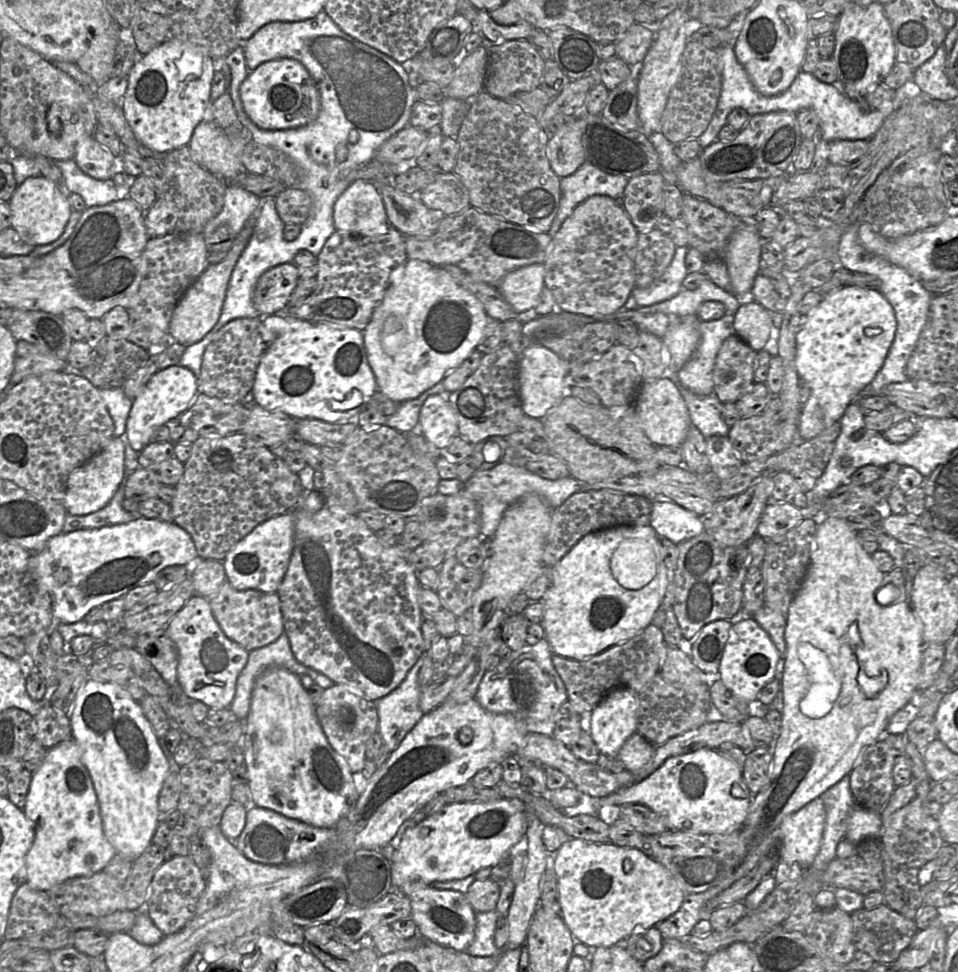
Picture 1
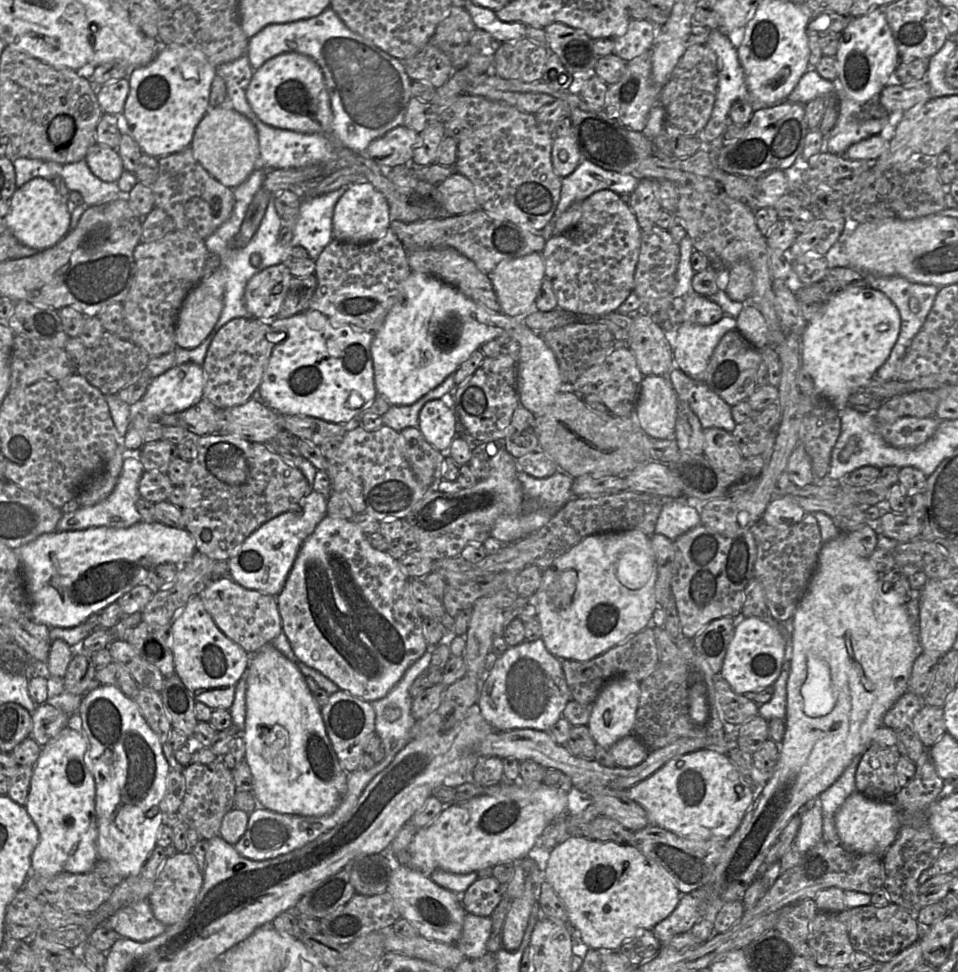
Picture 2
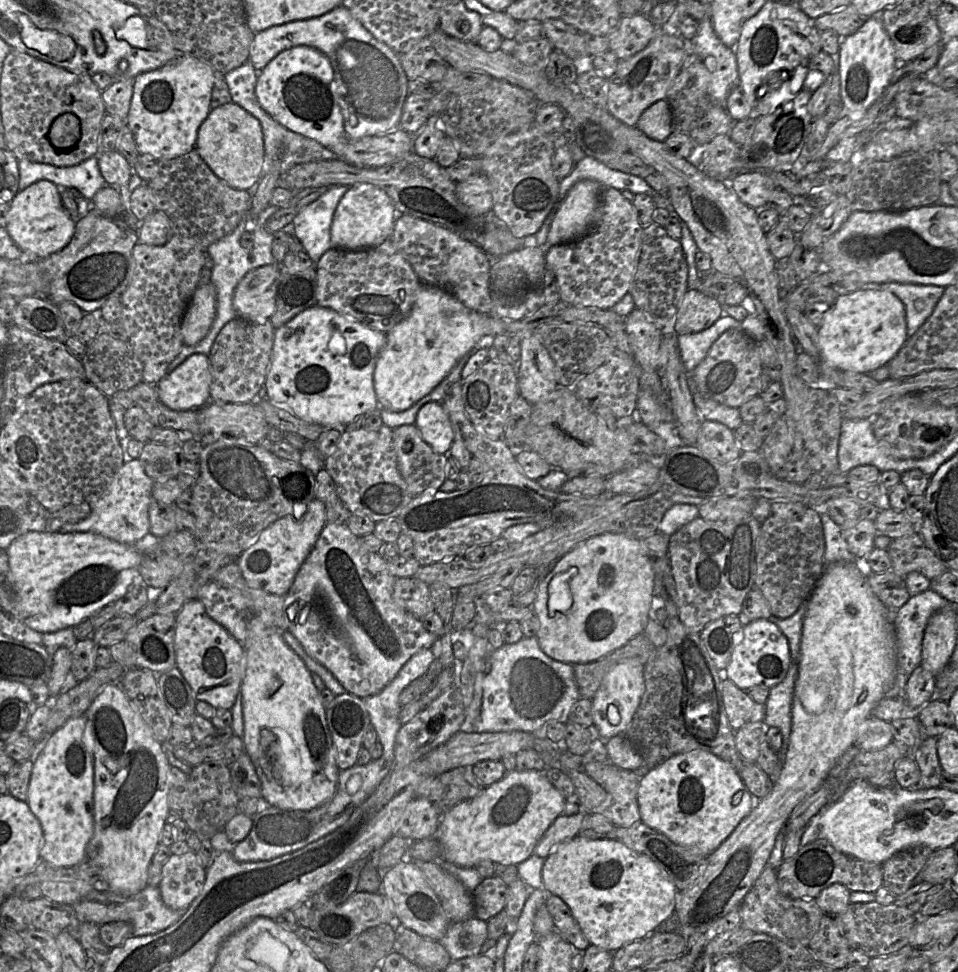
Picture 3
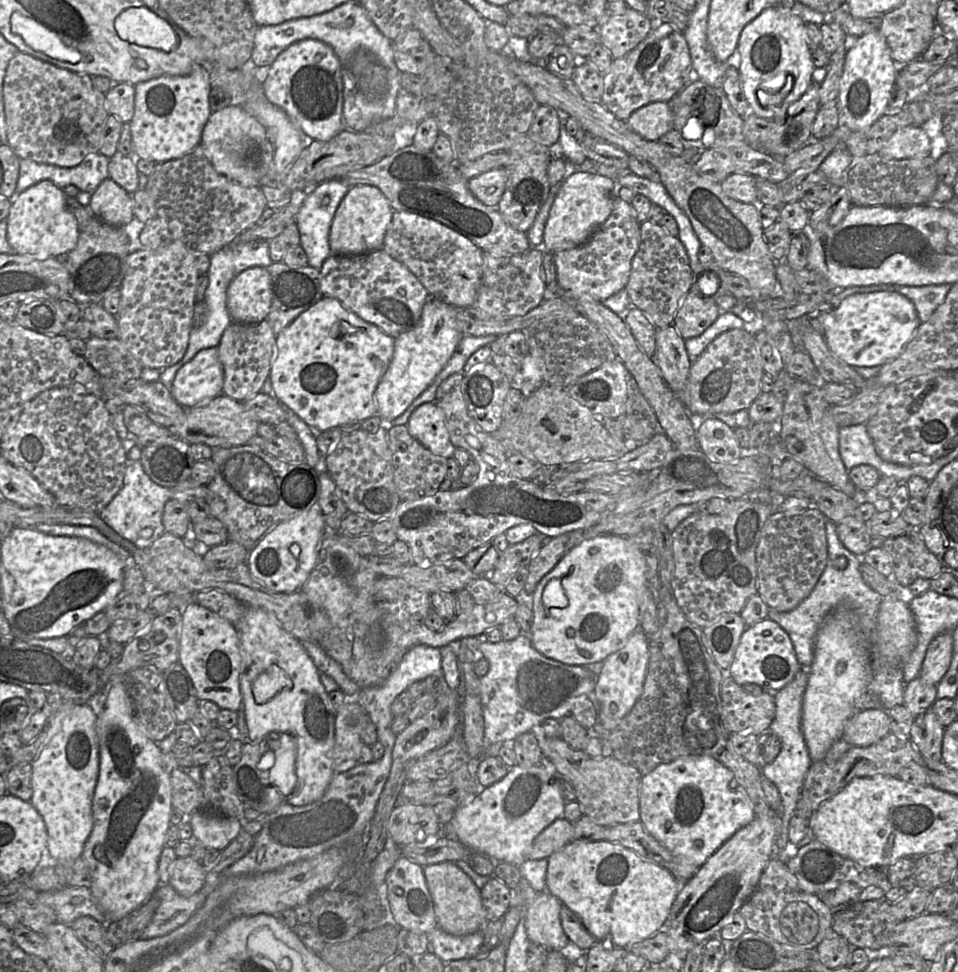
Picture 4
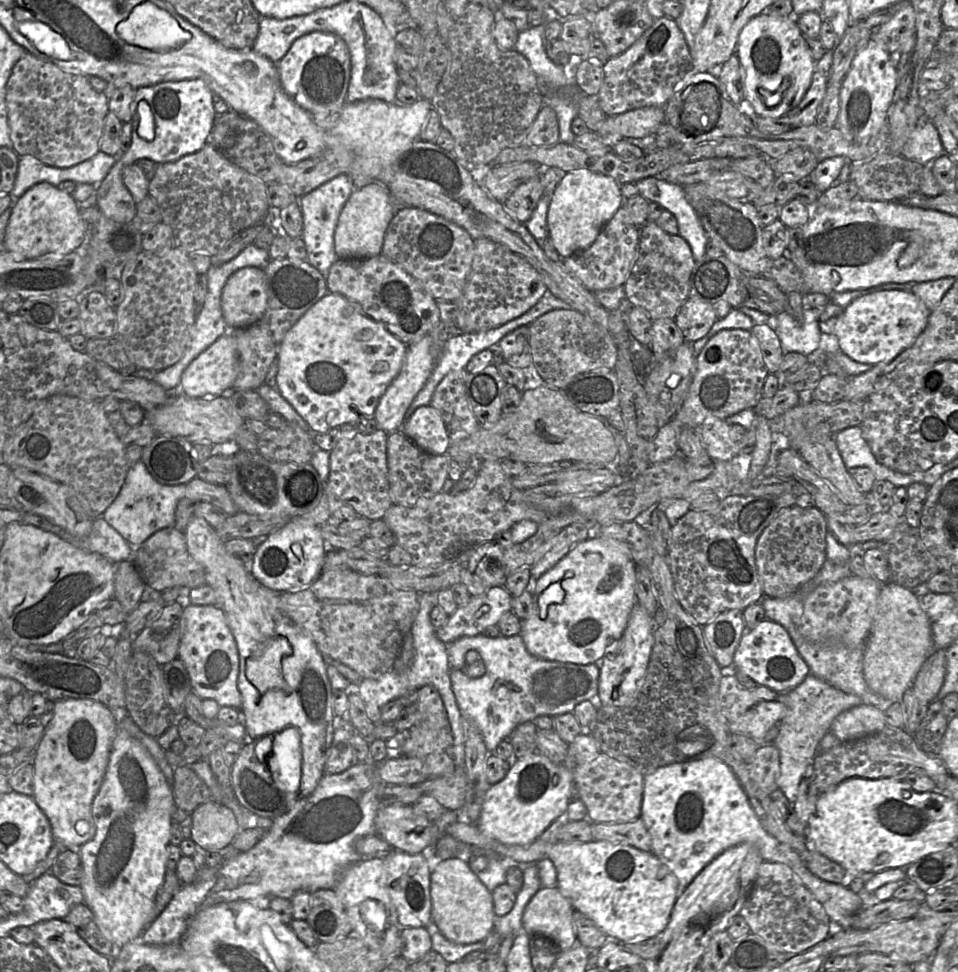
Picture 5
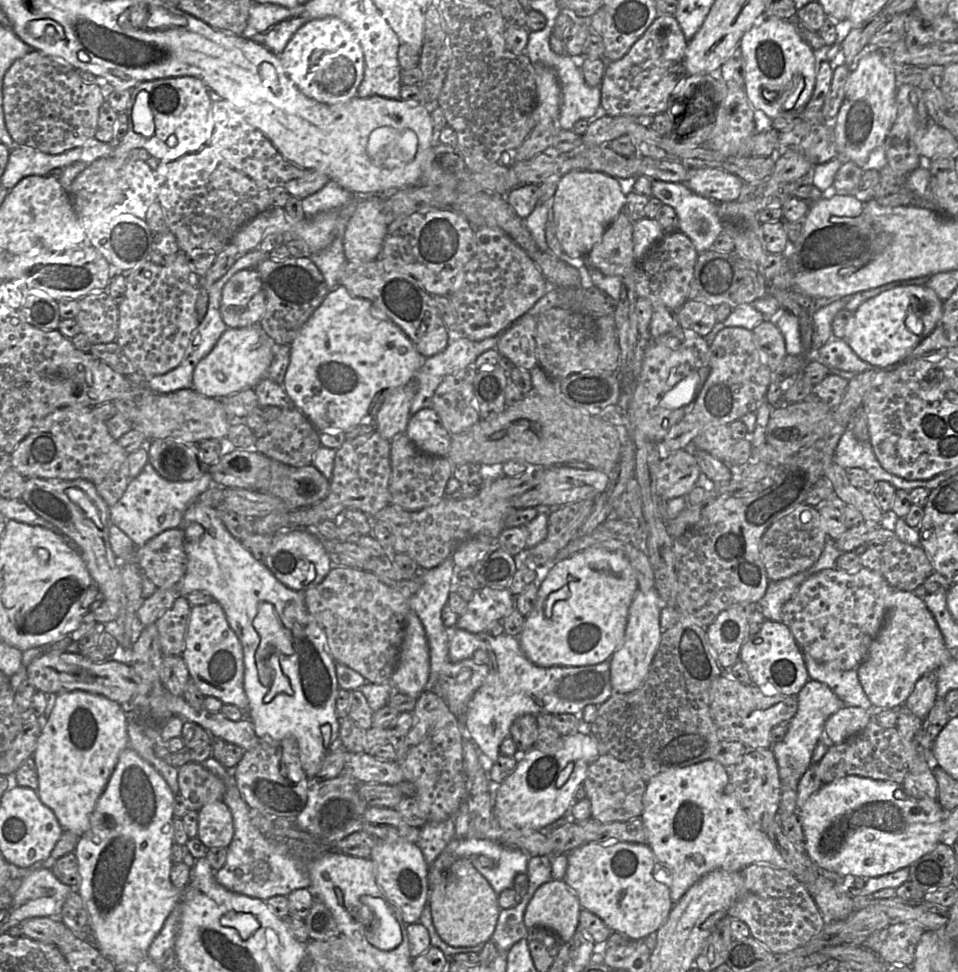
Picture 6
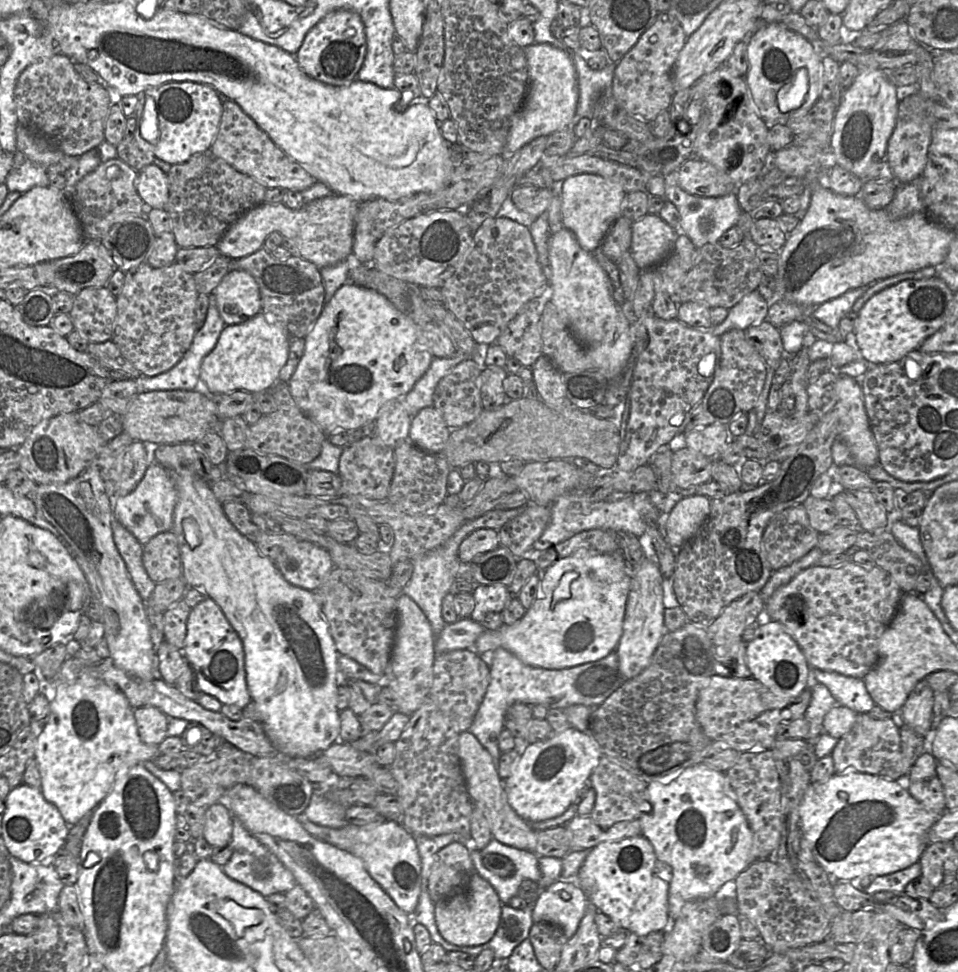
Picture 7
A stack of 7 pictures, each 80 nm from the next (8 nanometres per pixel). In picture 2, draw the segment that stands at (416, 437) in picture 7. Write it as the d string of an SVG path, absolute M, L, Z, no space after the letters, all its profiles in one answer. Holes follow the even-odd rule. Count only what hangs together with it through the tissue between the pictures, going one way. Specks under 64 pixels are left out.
M448 398L428 401L420 410L419 426L425 440L438 451L448 451L452 440L458 435L458 419Z

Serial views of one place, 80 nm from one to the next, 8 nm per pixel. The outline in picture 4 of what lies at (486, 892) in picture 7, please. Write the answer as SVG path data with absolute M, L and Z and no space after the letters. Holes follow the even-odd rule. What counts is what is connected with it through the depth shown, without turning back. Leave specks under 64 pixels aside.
M449 861L425 866L423 871L439 928L454 936L464 936L483 930L488 920L481 891L467 874Z

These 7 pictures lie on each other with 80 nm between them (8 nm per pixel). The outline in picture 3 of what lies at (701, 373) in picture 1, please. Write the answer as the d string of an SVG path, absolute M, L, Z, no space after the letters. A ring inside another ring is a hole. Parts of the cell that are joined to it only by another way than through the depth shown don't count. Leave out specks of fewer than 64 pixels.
M723 314L709 328L697 333L678 335L678 348L687 372L691 373L706 357L713 343L730 328L740 328L741 322Z

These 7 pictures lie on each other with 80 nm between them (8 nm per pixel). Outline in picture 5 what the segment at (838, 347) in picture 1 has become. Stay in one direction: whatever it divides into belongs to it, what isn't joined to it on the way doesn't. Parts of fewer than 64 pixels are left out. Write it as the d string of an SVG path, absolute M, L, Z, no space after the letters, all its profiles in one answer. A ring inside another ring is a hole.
M888 290L853 300L838 318L834 337L839 349L852 360L875 366L893 361L913 345L927 325L931 312L909 291Z

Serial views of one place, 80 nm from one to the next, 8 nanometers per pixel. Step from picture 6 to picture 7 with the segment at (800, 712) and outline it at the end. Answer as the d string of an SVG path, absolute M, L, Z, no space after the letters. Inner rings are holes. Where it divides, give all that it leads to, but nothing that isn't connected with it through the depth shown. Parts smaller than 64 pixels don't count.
M811 681L809 688L812 693L811 701L803 717L810 725L809 739L816 739L823 732L825 714L838 703L825 685Z

